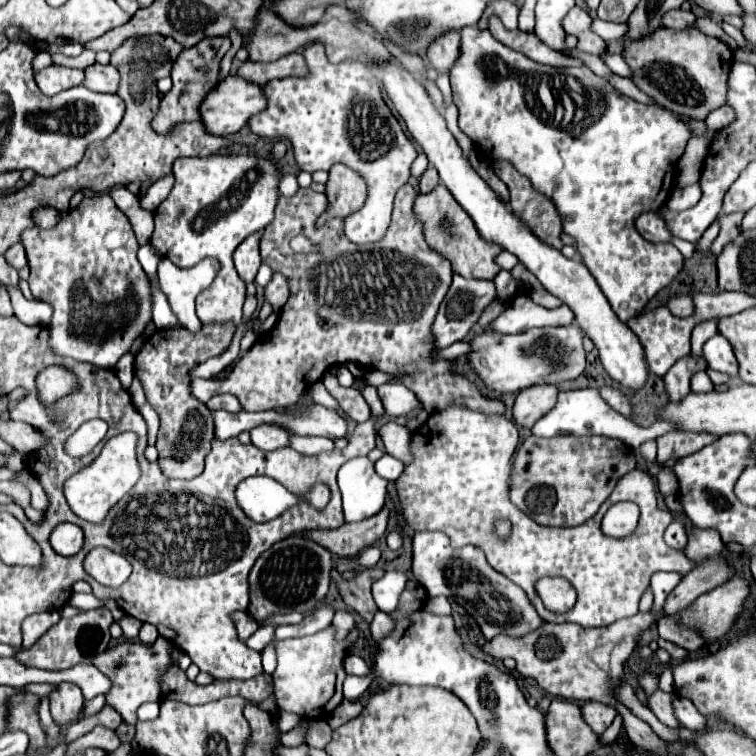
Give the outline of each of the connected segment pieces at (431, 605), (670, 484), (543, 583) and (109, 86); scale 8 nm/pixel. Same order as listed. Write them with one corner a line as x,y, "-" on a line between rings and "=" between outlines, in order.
445,596
430,598
423,609
438,615
450,615
452,613
451,604
=
666,465
660,473
658,473
658,491
660,491
660,495
664,497
664,495
668,495
668,493
676,493
678,491
678,483
676,483
676,475
674,475
674,469
672,469
672,465
=
544,577
536,583
536,593
540,595
542,603
556,613
570,611
576,605
576,591
574,587
560,577
=
94,63
92,67
86,69
84,87
88,87
90,91
100,91
100,93
116,93
118,81
120,81
120,75
116,67

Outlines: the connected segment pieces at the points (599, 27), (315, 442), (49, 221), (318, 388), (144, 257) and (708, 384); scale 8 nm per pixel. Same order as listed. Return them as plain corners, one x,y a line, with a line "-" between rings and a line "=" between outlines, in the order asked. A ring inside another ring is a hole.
594,19
592,21
592,31
596,33
596,35
600,35
606,43
610,43
610,41
616,41
616,39
620,39
624,33
626,33
626,23
610,23
610,21
602,21
602,19
=
294,435
290,439
290,447
304,455
320,455
320,453
334,451
334,441
326,439
326,437
298,437
298,435
=
38,209
34,213
34,219
36,219
36,225
40,225
42,229
50,229
50,227
54,227
58,223
60,217
58,217
58,213
54,209
50,209
50,211
48,209
44,209
44,211
=
316,381
314,385
312,385
312,399
316,401
316,403
320,403
320,405
324,405
324,407
328,407
328,409
340,409
340,405
338,405
338,401
324,389
324,385
322,385
322,381
=
152,243
142,245
142,247
140,247
140,251
138,251
138,261
140,261
140,265
144,267
144,271
146,271
150,277
156,277
156,275
158,275
156,267
158,267
160,259
162,259
162,257
158,255
158,251
154,249
154,245
152,245
=
698,371
696,375
692,375
692,381
690,381
690,387
694,393
710,393
714,389
710,377
706,375
706,371

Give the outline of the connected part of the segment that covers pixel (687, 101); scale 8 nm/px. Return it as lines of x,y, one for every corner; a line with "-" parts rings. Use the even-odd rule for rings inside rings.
660,27
654,35
628,43
626,51
624,51
624,59
630,65
630,69
634,71
634,83
644,93
648,93
652,99
656,99
660,105
664,105
666,109
688,115
692,119
706,119
708,113
712,113
714,109
718,109
726,103
728,73
732,67
732,57
734,57
734,53
728,45
724,45
716,37
704,35
696,27
686,29
686,31
672,31
672,29

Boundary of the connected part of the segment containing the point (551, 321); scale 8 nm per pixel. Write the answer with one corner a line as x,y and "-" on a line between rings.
518,293
508,309
492,323
492,329
498,333
520,333
534,327
548,327
548,325
570,325
574,319
572,309
562,305
558,309
546,309
532,303
524,293

